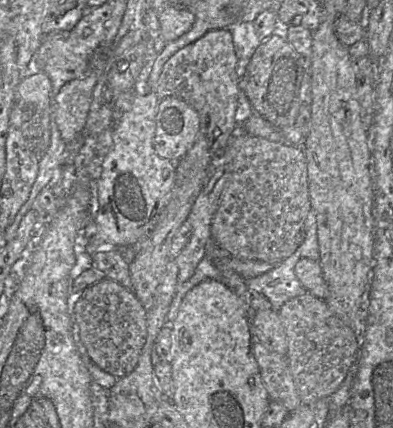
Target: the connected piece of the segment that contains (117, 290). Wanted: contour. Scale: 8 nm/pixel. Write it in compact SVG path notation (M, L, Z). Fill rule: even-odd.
M104 279L82 293L74 307L75 322L80 327L81 340L97 366L117 378L125 377L135 369L147 337L146 312L133 290L114 280Z

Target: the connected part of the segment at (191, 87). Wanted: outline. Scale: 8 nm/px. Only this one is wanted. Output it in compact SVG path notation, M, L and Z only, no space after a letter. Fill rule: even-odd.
M228 29L211 30L196 42L176 52L165 64L160 74L156 93L161 99L178 98L193 106L201 117L200 131L194 146L179 161L175 185L185 185L193 178L208 178L210 166L221 155L236 129L243 129L236 120L239 106L240 79L244 76L241 61L236 55L233 36Z

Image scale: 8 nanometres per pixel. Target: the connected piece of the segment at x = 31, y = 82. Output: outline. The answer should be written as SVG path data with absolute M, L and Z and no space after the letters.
M45 72L28 75L16 88L16 103L32 105L36 109L50 108L52 83Z

